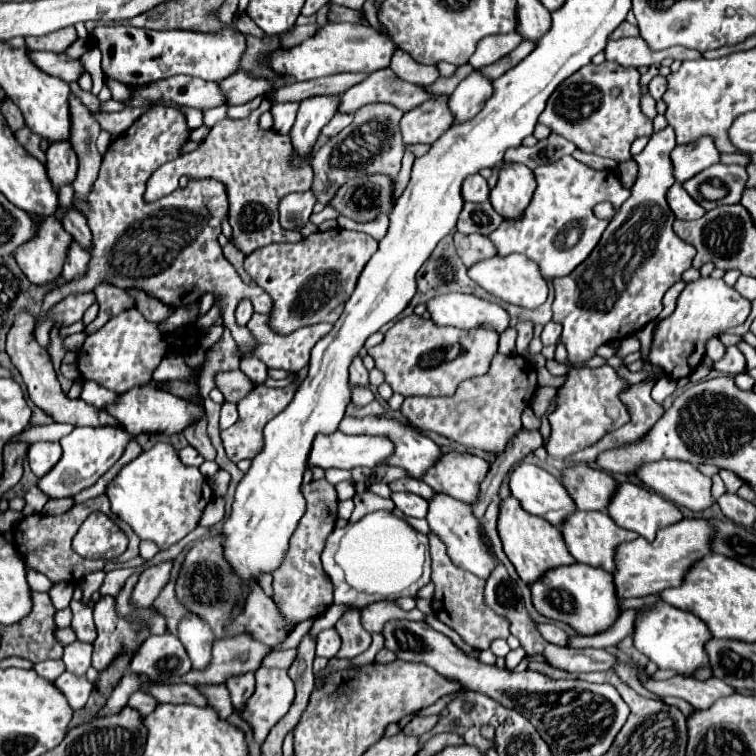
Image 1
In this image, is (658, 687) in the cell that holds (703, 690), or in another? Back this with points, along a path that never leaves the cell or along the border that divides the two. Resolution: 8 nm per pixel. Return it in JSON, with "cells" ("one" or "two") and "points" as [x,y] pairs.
{"cells":"one","points":[[680,690]]}

